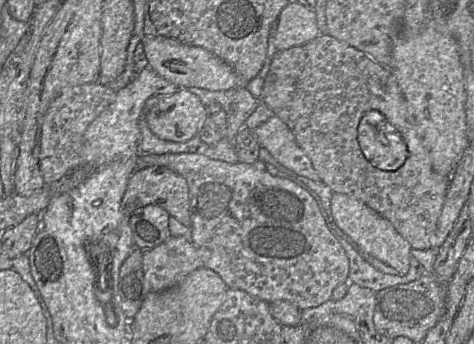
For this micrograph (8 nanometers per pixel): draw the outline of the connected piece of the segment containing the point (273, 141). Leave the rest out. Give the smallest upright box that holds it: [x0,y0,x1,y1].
[251,115,321,182]

